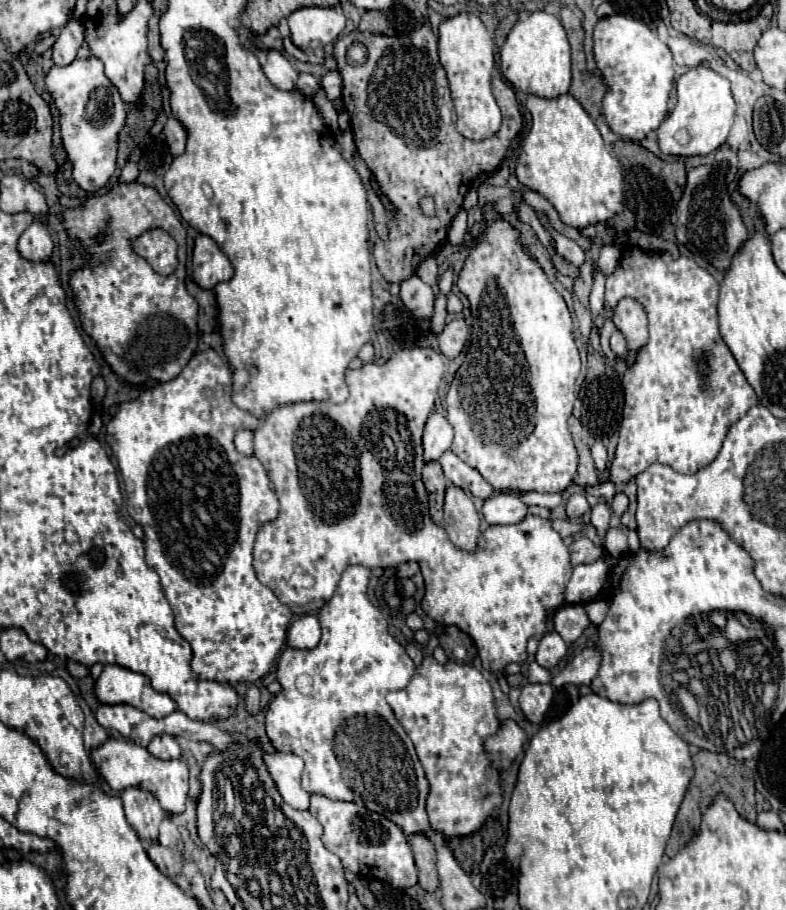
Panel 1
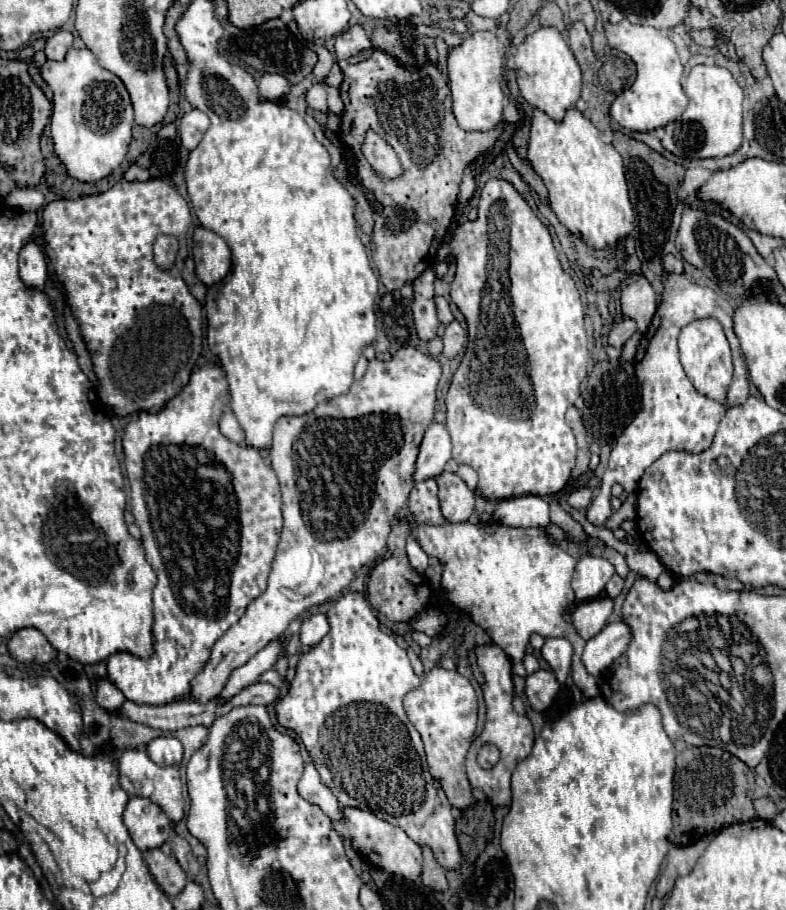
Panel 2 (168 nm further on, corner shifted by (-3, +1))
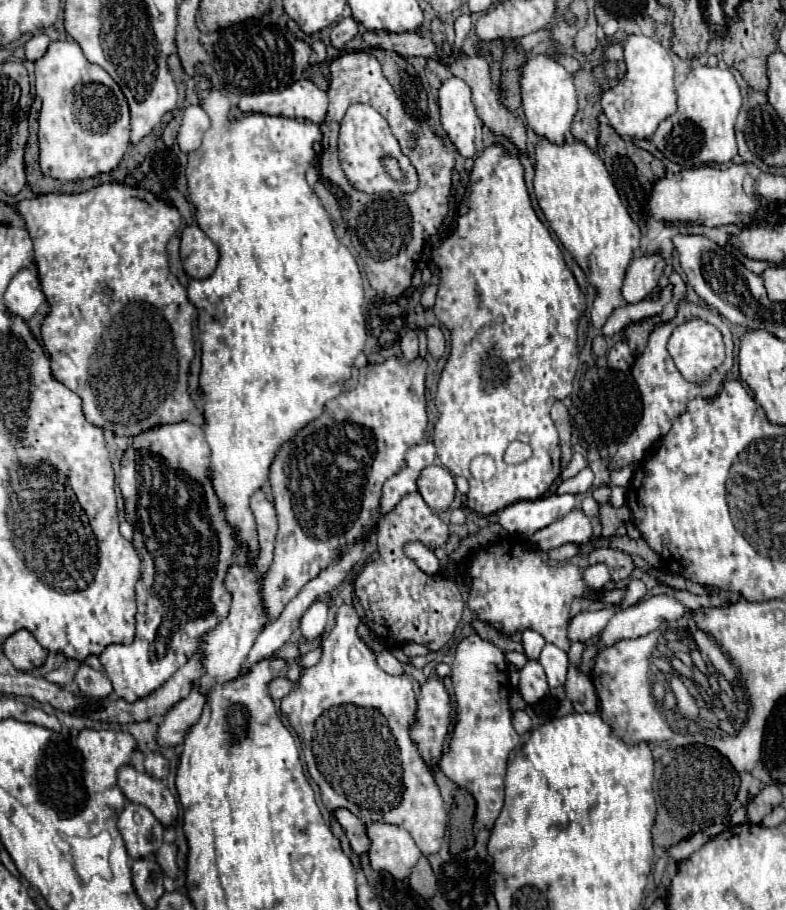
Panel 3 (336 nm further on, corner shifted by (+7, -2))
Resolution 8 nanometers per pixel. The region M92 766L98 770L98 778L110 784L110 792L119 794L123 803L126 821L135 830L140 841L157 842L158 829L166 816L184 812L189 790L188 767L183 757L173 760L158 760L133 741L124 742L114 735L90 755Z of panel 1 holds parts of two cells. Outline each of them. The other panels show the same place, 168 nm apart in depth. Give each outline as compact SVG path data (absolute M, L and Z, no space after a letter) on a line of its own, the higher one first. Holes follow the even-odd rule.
M114 735L107 742L92 750L89 758L92 766L98 770L98 778L100 780L104 778L110 784L108 788L110 792L119 794L130 787L140 788L155 796L166 816L184 812L189 790L189 770L183 757L168 761L158 760L148 753L146 747L133 741L124 742L118 735Z
M136 787L127 788L119 795L123 803L126 821L138 834L140 841L157 842L158 829L164 821L166 813L155 796Z

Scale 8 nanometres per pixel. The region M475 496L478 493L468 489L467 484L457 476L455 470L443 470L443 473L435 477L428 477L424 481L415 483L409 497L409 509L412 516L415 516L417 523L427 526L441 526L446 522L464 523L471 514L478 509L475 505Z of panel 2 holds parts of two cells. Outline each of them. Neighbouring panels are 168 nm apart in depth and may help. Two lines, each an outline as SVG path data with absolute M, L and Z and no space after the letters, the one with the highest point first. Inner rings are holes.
M445 469L436 479L443 518L454 524L467 522L478 509L475 505L475 496L478 497L478 493L468 489L455 470L449 473L449 469Z
M428 477L428 479L424 481L416 482L413 489L411 490L408 504L411 514L412 516L415 516L417 523L427 526L441 526L446 523L440 508L438 484L435 477Z

